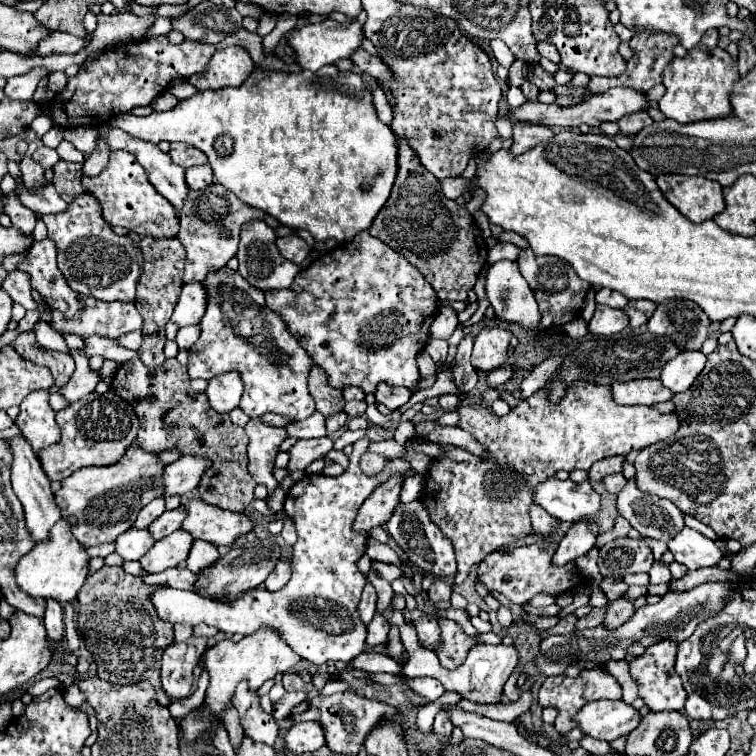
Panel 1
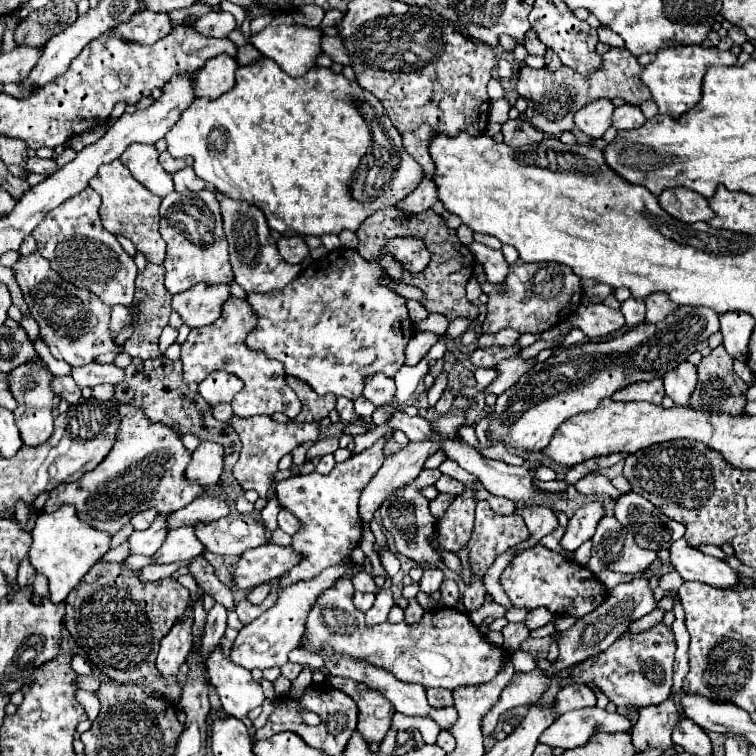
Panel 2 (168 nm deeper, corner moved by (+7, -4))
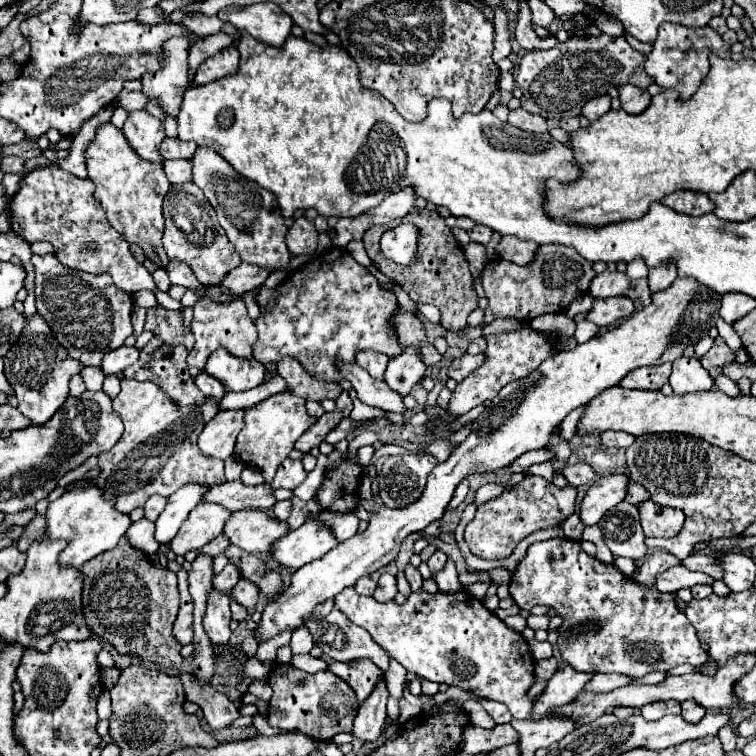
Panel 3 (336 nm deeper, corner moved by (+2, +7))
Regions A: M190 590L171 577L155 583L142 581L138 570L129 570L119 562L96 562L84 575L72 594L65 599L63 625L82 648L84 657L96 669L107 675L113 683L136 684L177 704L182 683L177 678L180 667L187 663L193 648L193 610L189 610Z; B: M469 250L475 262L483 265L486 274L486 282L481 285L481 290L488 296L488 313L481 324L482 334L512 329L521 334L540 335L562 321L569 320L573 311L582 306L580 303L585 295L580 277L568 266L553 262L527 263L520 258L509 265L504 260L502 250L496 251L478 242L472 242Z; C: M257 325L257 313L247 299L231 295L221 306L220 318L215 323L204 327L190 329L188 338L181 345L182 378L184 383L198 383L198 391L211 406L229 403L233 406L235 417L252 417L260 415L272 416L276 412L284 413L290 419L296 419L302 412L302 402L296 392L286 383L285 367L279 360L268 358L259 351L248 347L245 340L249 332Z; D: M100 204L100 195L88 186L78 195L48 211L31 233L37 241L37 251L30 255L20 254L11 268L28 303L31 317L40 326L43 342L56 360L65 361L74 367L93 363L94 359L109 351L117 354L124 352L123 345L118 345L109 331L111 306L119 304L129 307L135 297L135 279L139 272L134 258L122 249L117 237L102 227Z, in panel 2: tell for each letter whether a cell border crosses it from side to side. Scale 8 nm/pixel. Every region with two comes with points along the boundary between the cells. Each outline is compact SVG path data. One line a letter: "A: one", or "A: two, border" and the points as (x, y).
A: two, border (188, 609), (160, 640), (154, 662), (155, 668), (163, 676), (176, 676)
B: two, border (509, 265), (504, 279), (504, 288), (501, 291), (490, 282), (486, 282)
C: two, border (198, 383), (217, 369), (235, 374), (243, 382), (243, 386), (232, 398), (231, 403)
D: two, border (37, 251), (63, 280), (70, 282), (78, 288), (89, 290), (110, 306)

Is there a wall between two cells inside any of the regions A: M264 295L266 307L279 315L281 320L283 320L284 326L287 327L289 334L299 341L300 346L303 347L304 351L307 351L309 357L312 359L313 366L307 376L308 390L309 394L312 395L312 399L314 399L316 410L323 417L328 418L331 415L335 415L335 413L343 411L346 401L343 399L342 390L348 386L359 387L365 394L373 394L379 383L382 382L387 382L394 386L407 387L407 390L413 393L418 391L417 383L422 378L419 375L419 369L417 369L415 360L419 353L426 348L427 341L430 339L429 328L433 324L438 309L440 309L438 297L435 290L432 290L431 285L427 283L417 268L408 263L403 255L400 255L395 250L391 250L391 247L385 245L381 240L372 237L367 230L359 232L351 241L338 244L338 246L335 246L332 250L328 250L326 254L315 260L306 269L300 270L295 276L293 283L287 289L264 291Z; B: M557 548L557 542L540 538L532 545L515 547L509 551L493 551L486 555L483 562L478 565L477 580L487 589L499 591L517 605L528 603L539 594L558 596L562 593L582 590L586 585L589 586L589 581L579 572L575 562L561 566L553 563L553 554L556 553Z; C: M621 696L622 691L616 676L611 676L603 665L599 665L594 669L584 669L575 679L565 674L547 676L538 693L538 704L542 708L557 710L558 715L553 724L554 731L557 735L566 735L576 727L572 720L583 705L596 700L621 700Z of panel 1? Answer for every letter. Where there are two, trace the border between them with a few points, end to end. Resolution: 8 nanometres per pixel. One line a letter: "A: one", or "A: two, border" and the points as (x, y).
A: two, border (313, 365), (315, 364), (323, 371), (328, 383), (332, 387), (341, 390)
B: one
C: one

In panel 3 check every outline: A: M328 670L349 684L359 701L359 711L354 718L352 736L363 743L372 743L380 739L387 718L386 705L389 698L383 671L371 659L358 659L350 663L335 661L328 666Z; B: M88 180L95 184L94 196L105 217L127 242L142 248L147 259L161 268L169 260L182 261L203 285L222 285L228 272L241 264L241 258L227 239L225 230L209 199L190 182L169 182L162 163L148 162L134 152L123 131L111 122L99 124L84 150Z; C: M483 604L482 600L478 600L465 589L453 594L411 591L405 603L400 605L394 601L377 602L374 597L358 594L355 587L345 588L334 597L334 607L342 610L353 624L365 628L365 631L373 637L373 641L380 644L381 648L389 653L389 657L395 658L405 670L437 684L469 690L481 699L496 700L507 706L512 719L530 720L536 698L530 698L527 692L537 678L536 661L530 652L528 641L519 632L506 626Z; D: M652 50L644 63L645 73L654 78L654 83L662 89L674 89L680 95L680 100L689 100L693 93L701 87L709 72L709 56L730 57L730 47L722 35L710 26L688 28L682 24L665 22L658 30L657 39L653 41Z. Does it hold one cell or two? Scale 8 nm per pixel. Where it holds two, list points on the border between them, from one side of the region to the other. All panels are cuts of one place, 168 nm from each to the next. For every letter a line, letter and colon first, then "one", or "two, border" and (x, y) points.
A: two, border (382, 677), (370, 694), (359, 703)
B: two, border (172, 185), (164, 195), (161, 204), (163, 218), (161, 243), (165, 254), (170, 259)
C: one
D: one

